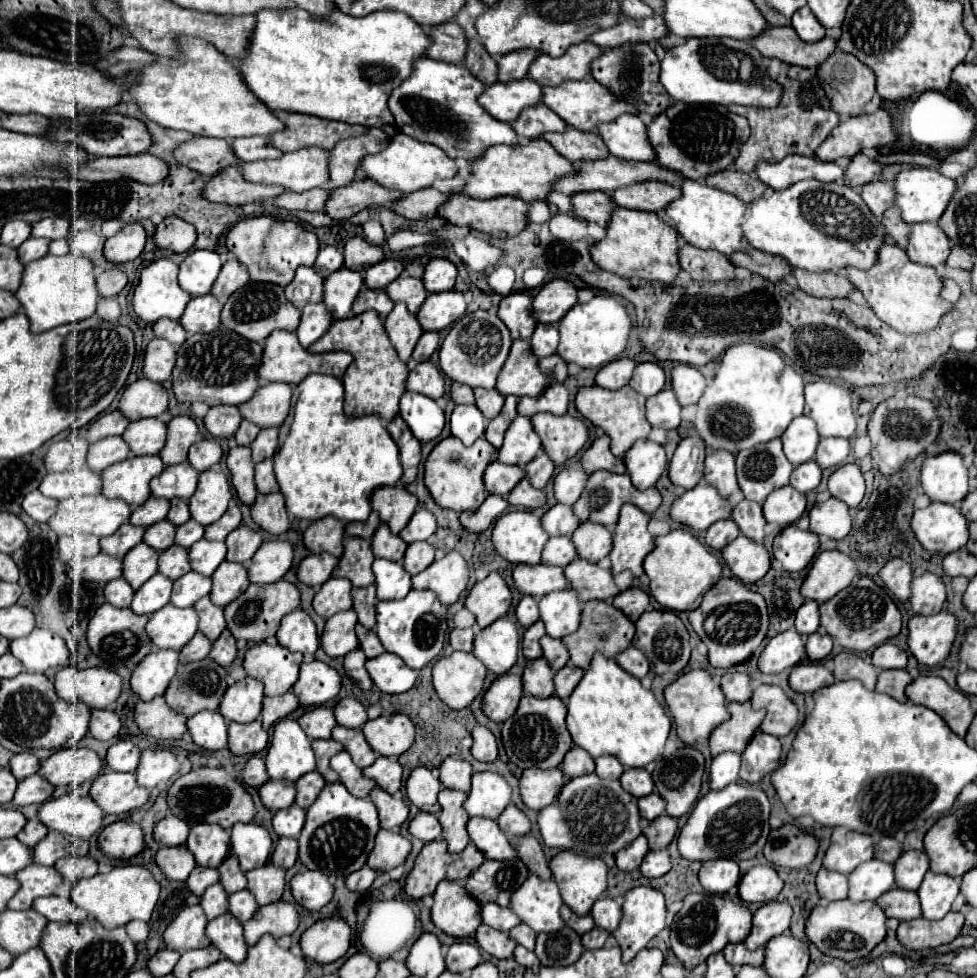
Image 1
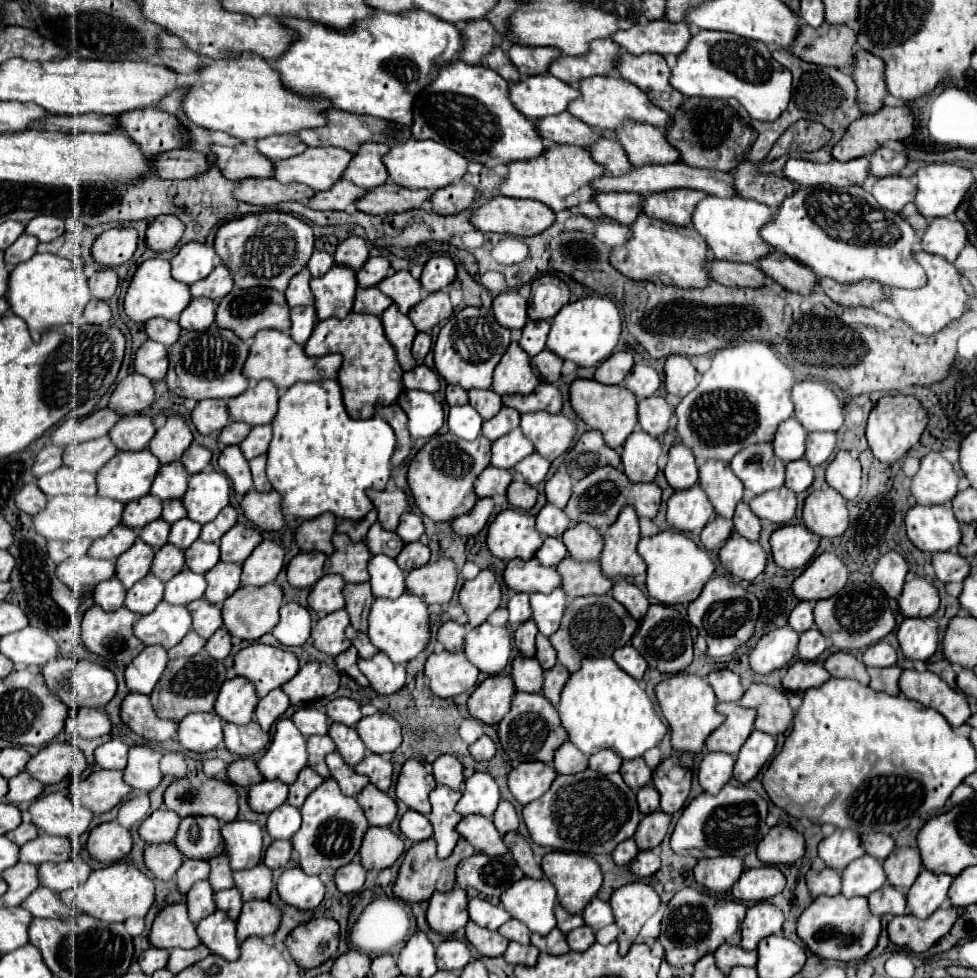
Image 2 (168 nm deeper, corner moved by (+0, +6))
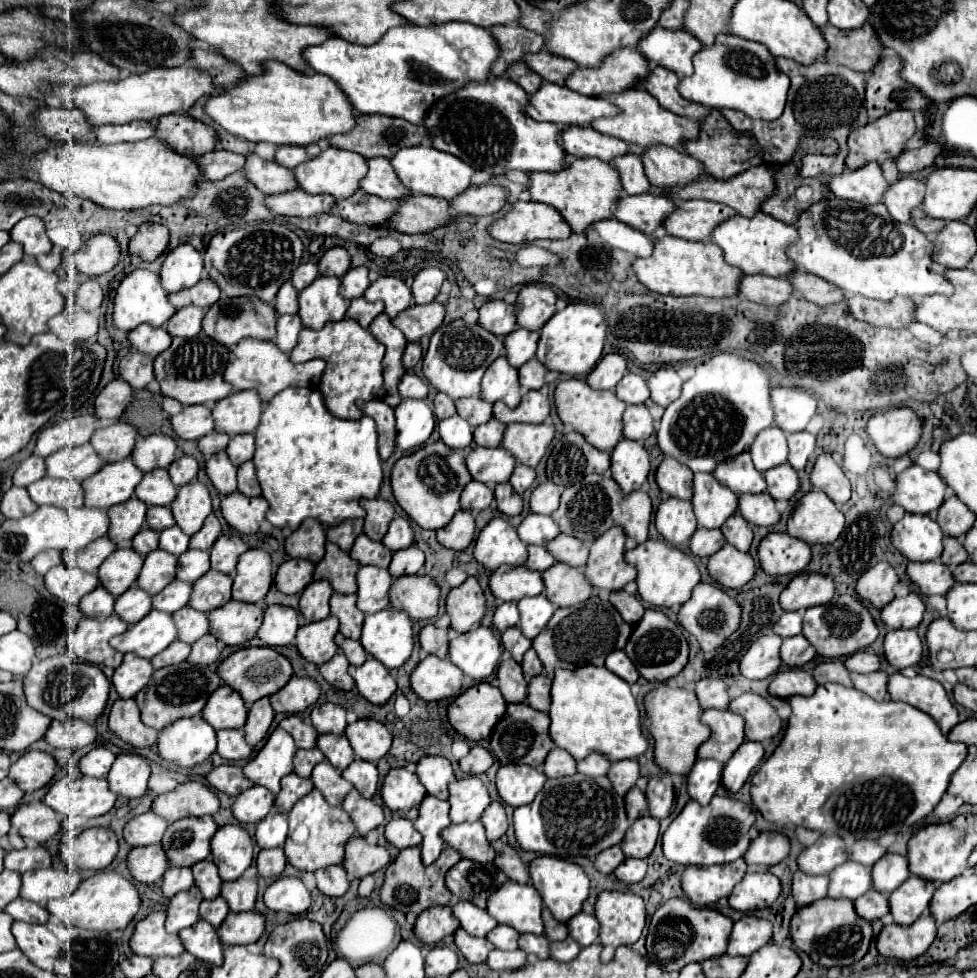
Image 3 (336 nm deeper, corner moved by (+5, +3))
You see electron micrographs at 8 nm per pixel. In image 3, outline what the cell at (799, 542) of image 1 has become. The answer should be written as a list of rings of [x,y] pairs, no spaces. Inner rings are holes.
[[[772,532],[760,542],[758,558],[766,574],[800,574],[810,562],[810,546],[788,532]]]

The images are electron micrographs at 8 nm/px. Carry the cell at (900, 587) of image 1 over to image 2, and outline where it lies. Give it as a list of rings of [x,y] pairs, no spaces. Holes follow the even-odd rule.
[[[889,551],[889,553],[885,553],[885,557],[881,557],[877,561],[877,565],[873,569],[873,579],[883,587],[883,591],[891,599],[897,599],[901,595],[907,571],[909,571],[909,567],[907,567],[905,559],[899,553]]]

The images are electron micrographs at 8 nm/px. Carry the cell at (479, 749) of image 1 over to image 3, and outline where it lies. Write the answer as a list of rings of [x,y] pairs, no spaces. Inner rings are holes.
[[[474,744],[472,750],[470,750],[470,754],[460,760],[460,768],[462,768],[466,774],[482,774],[482,772],[486,772],[492,764],[494,764],[492,754],[490,754],[484,746],[480,746],[480,744]]]

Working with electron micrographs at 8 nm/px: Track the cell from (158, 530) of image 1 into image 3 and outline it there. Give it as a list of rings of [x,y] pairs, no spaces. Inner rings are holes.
[[[144,528],[144,530],[140,530],[140,532],[132,538],[132,548],[134,548],[136,552],[140,552],[142,556],[146,556],[148,552],[152,552],[152,550],[158,548],[158,538],[160,538],[160,534],[158,534],[156,530]]]

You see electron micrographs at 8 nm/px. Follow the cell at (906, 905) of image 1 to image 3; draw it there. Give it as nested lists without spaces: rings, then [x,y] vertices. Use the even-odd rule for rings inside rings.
[[[868,890],[864,896],[854,900],[854,908],[856,908],[856,914],[868,922],[880,920],[882,916],[886,916],[890,912],[888,896],[882,892],[876,892],[876,890]]]

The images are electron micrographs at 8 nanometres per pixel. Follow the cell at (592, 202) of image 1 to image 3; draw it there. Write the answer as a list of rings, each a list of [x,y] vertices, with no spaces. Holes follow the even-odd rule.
[[[648,192],[648,194],[640,194],[640,196],[620,198],[616,202],[614,218],[644,232],[644,234],[652,234],[654,228],[658,228],[660,222],[674,208],[676,208],[676,204],[670,198]]]

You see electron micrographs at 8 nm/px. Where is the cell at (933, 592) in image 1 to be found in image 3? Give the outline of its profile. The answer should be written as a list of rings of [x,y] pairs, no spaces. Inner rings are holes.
[[[910,592],[904,598],[894,598],[888,606],[882,610],[882,620],[890,630],[898,628],[916,628],[922,622],[924,616],[924,602],[918,594]]]

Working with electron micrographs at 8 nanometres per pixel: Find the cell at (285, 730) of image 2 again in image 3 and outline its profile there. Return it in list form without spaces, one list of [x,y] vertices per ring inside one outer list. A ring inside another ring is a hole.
[[[276,728],[264,748],[244,766],[244,774],[258,786],[268,788],[272,794],[280,792],[280,780],[294,772],[296,744],[288,732]]]

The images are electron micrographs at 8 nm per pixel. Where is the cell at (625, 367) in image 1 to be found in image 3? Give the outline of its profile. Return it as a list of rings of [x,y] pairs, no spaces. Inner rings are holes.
[[[606,354],[588,376],[588,384],[596,390],[612,390],[626,374],[626,358],[622,354]]]

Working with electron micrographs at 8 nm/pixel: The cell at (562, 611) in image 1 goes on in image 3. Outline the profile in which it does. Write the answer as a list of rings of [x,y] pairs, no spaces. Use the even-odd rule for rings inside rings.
[[[530,596],[530,598],[522,598],[518,602],[518,610],[520,610],[520,630],[526,638],[536,638],[544,626],[548,624],[548,620],[554,614],[554,604],[544,596]]]

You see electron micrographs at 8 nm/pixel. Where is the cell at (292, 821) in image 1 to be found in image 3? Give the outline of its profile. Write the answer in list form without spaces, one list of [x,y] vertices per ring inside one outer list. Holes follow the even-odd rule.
[[[270,812],[256,826],[256,842],[260,848],[284,846],[288,834],[288,816],[280,812]]]

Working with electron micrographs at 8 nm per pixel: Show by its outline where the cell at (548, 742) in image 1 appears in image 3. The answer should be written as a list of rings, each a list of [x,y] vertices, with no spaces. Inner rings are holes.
[[[526,702],[508,704],[504,718],[492,730],[490,746],[494,756],[500,760],[500,764],[528,764],[528,766],[540,768],[548,752],[554,748],[554,742],[548,730],[550,730],[550,716],[546,712],[532,710],[532,706]]]

